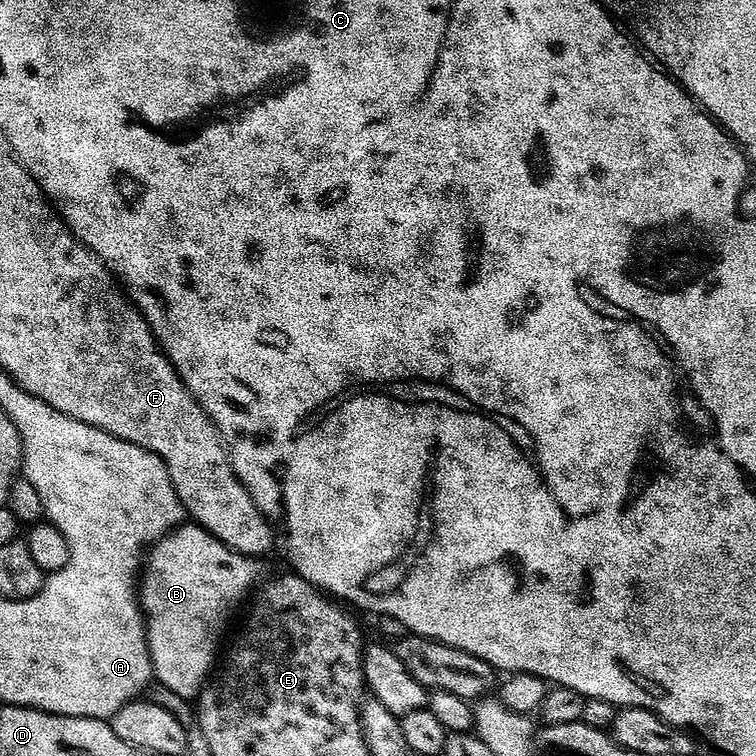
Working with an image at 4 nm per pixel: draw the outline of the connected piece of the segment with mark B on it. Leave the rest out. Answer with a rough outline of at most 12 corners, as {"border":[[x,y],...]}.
{"border":[[195,522],[142,576],[155,679],[195,701],[259,563]]}

